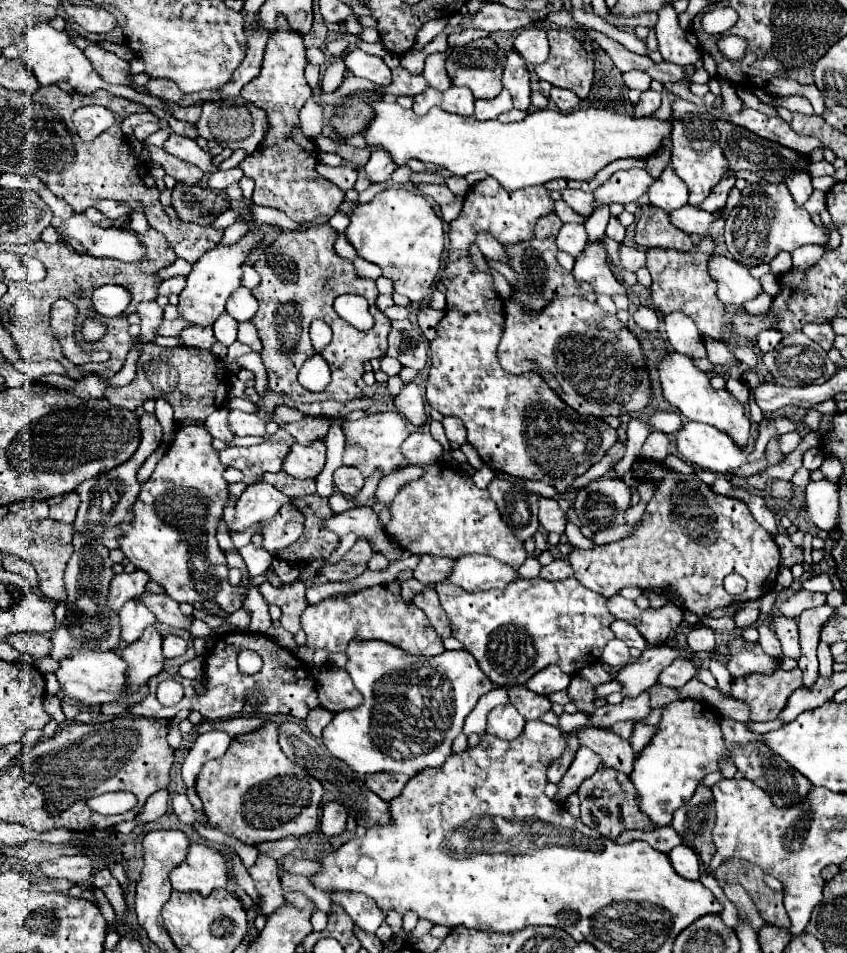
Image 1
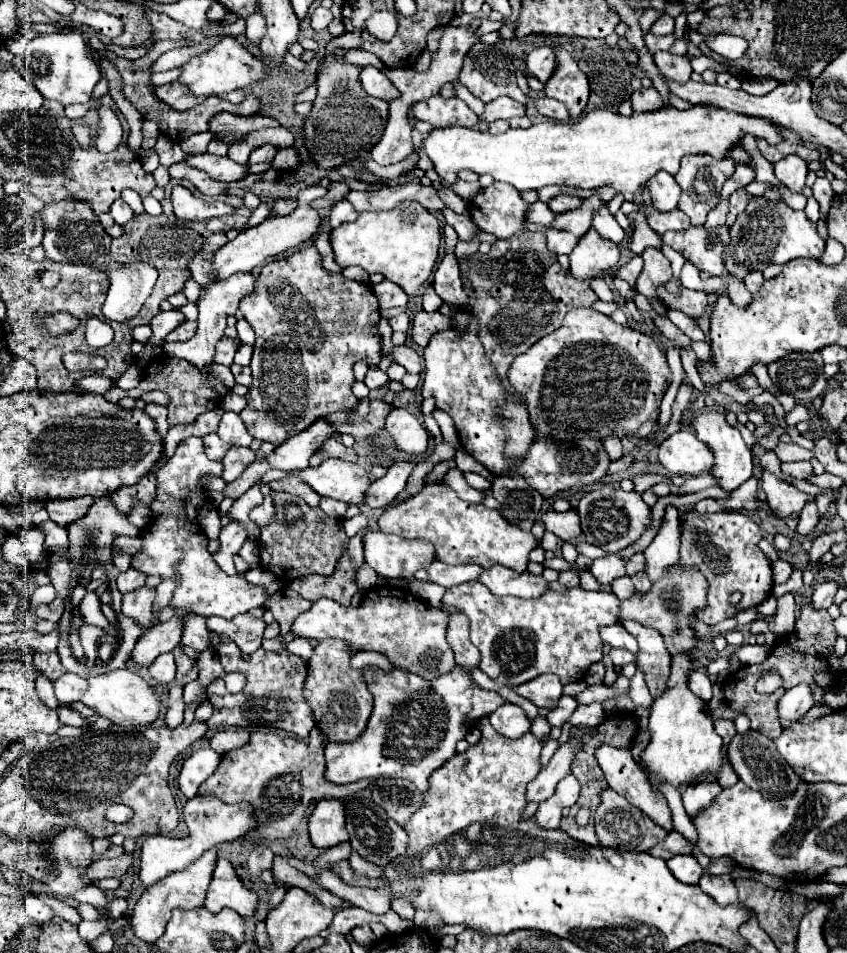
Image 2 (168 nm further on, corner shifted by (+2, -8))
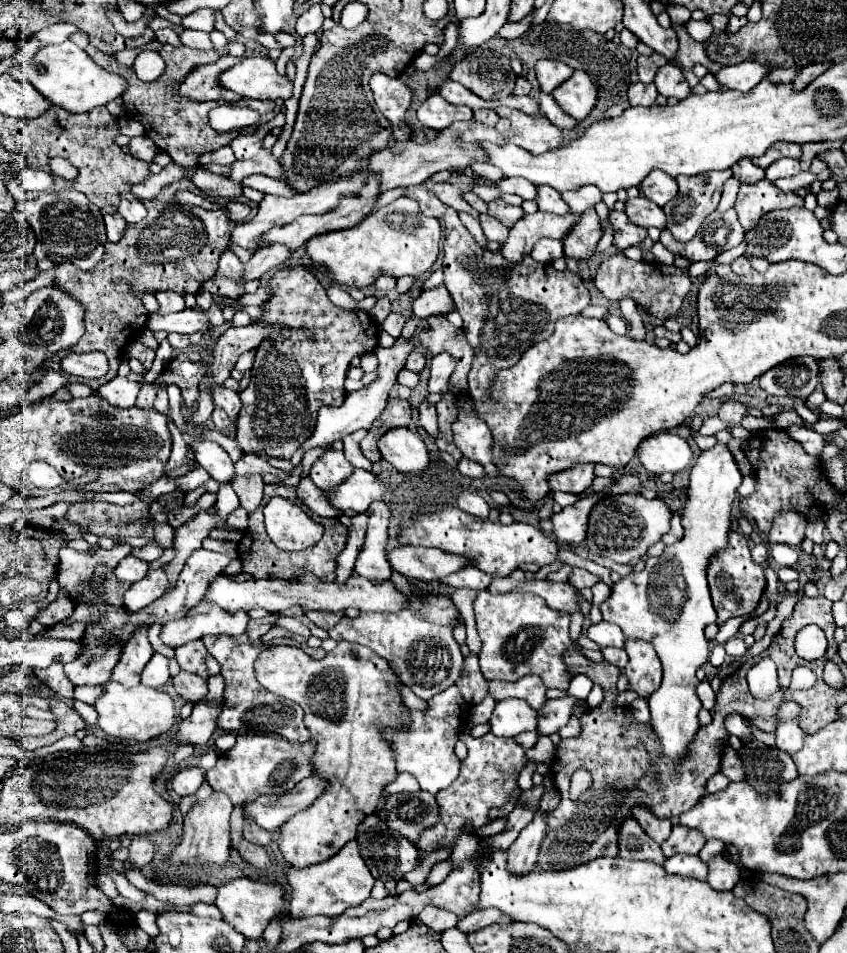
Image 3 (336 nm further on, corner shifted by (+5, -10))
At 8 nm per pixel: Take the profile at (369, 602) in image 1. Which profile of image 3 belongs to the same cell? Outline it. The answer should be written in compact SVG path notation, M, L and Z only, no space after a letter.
M401 609L397 613L389 613L389 611L383 611L383 613L359 613L355 619L349 619L349 617L343 617L335 627L329 629L329 637L335 639L335 641L353 641L353 643L359 643L359 645L365 645L369 649L373 649L379 657L387 659L387 663L391 665L391 669L395 671L395 675L421 699L431 699L433 695L441 693L443 689L451 687L457 677L461 675L461 649L457 645L457 641L453 639L453 629L455 625L437 625L437 623L431 623L419 615L415 615L411 609Z

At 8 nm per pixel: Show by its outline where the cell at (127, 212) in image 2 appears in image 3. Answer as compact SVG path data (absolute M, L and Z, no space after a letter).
M123 199L123 201L119 203L117 213L119 213L127 223L137 223L137 221L141 221L141 219L147 215L147 209L145 209L145 205L143 205L141 201L129 203L129 201Z

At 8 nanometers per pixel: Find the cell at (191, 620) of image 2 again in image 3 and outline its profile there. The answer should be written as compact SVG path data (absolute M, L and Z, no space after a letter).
M201 639L199 641L189 641L189 645L183 645L183 647L175 649L175 659L179 661L181 669L185 669L189 673L195 673L195 675L201 675L201 677L207 677L205 655L207 655L207 649L205 649Z

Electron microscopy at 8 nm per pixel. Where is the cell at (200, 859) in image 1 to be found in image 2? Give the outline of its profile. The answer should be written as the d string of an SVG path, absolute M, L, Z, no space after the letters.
M218 859L212 883L208 887L208 895L204 901L204 907L212 913L218 913L224 907L230 907L238 911L244 919L252 917L258 907L258 895L244 887L240 877L236 875L234 867L226 859Z

